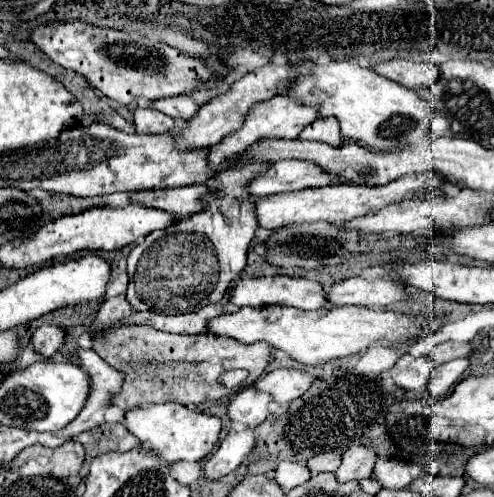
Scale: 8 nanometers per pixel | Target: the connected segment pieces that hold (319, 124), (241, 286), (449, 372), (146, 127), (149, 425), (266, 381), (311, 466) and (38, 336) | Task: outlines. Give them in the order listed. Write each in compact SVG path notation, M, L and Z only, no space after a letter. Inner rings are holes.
M318 118L316 122L308 124L300 136L300 140L320 140L326 142L330 146L340 146L342 144L342 136L340 136L340 126L336 118Z
M266 276L266 278L244 278L238 282L238 286L232 290L232 304L236 306L250 306L250 308L262 308L272 304L282 306L294 306L302 310L320 310L320 308L334 308L332 302L328 302L322 284L306 278L290 278L290 276Z
M458 358L446 364L436 366L430 382L428 382L428 394L432 398L442 398L448 394L448 390L460 380L460 376L466 372L466 368L470 366L468 358Z
M136 108L134 126L138 134L164 134L174 128L174 120L154 108Z
M150 404L136 406L126 414L126 428L154 454L160 454L168 464L188 460L198 462L212 454L218 444L218 436L222 430L222 420L218 416L210 416L204 412L188 410L182 404Z
M278 368L268 372L256 382L258 390L268 390L276 402L288 404L296 398L300 398L314 382L314 376L310 376L304 370L296 368Z
M336 452L316 454L308 460L308 470L312 476L316 476L320 472L336 472L338 466L340 466L340 454L336 454Z
M40 326L32 334L34 352L50 358L52 354L56 354L62 348L64 336L66 336L66 330L62 326Z

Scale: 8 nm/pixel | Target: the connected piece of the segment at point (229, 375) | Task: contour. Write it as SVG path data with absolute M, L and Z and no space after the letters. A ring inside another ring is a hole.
M236 369L224 372L219 382L227 388L238 388L238 386L242 386L242 382L246 380L248 376L248 372L243 369Z

